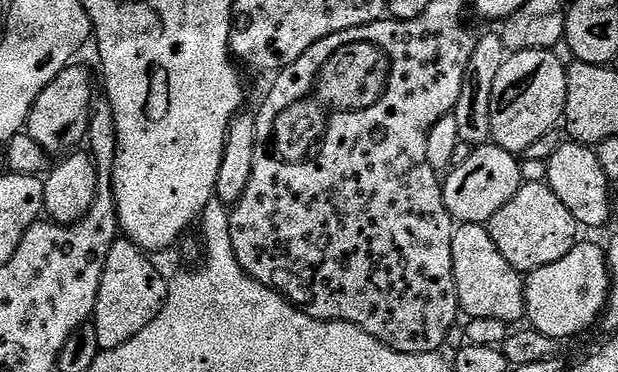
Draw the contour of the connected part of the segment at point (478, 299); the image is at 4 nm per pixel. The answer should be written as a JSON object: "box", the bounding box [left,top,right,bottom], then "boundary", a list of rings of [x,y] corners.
{"box":[453,224,527,326],"boundary":[[[459,224],[456,227],[453,234],[453,274],[464,317],[472,320],[499,319],[508,326],[514,325],[514,320],[524,319],[527,310],[524,277],[505,262],[505,254],[497,250],[490,227],[481,224]]]}

